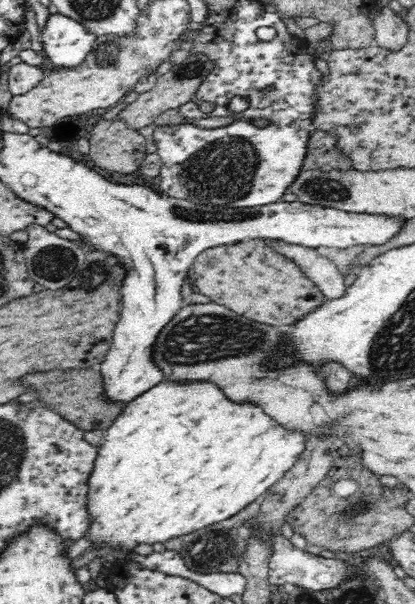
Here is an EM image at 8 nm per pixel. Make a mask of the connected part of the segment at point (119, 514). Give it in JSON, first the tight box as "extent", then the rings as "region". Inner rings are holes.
{"extent":[85,381,306,552],"region":[[[162,381],[154,387],[148,388],[142,395],[126,403],[123,413],[120,414],[112,425],[104,431],[104,440],[99,449],[99,457],[95,461],[94,474],[90,477],[90,510],[94,515],[94,525],[85,535],[90,542],[102,542],[109,547],[116,547],[119,550],[128,550],[134,552],[137,544],[146,542],[150,544],[161,542],[164,544],[172,538],[193,533],[202,527],[218,524],[224,519],[232,518],[241,509],[247,505],[259,500],[262,493],[272,487],[276,482],[283,478],[283,475],[290,470],[290,467],[300,459],[302,451],[306,449],[306,437],[300,431],[290,431],[284,429],[280,423],[270,419],[260,405],[256,403],[234,403],[230,401],[224,391],[210,383],[210,381],[198,381],[198,383],[176,383],[176,381]]]}

